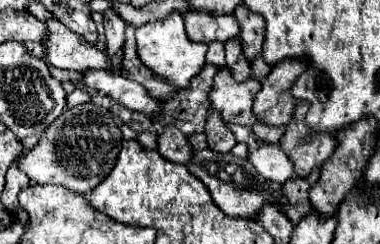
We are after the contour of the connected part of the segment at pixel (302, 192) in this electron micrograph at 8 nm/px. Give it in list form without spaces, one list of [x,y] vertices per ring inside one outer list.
[[[290,178],[284,184],[284,194],[288,198],[288,204],[282,206],[282,212],[292,224],[298,224],[298,220],[310,212],[310,200],[308,200],[310,186],[312,184],[308,178]]]

